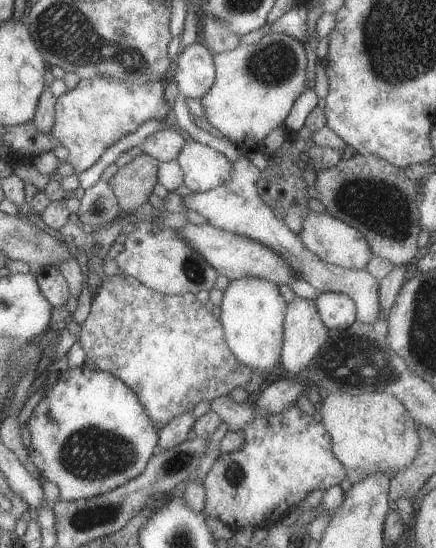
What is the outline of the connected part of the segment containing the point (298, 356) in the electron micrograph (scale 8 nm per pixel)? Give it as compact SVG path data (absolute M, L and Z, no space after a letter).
M297 296L286 304L282 325L281 366L294 378L316 357L328 339L328 328L321 322L314 300Z

